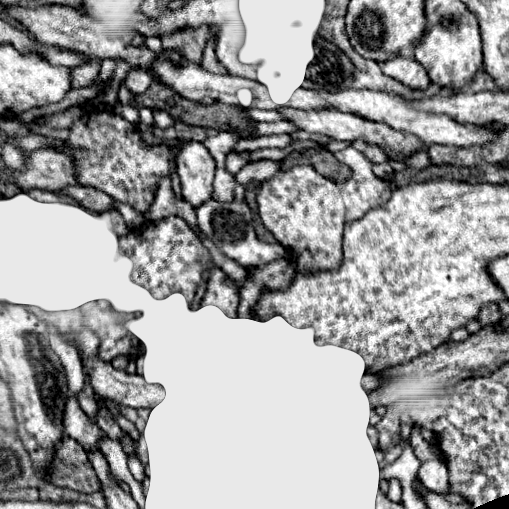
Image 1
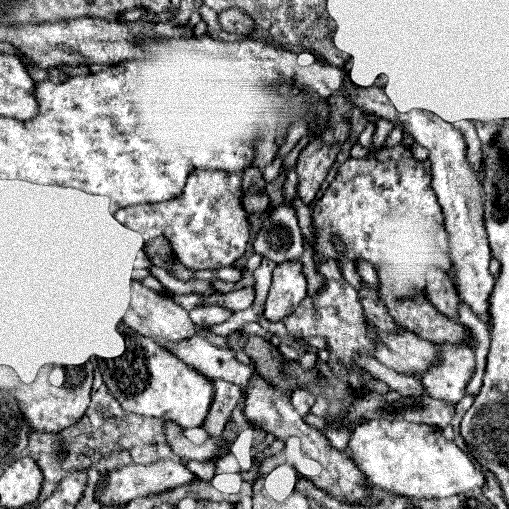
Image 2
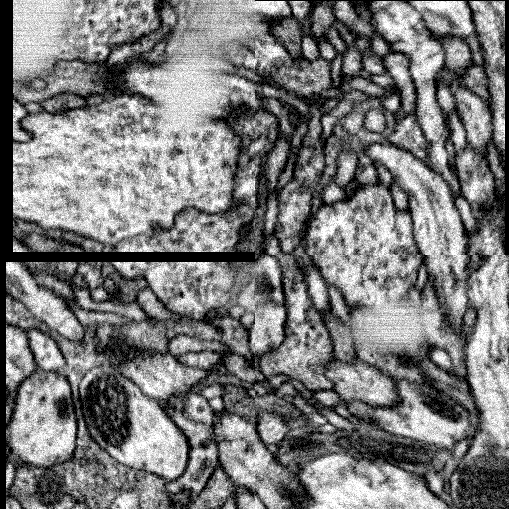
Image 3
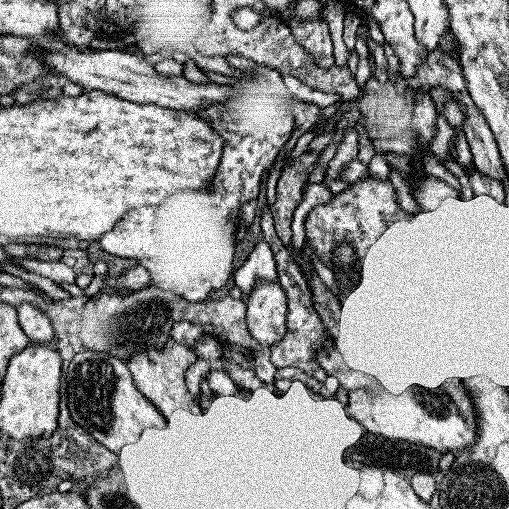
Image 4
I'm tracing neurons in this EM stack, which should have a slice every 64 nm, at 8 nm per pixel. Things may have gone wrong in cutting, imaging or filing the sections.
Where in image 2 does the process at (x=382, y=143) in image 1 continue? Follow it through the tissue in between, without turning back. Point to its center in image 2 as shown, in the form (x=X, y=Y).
(x=138, y=308)

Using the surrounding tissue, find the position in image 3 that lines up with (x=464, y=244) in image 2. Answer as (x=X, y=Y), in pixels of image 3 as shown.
(x=441, y=293)

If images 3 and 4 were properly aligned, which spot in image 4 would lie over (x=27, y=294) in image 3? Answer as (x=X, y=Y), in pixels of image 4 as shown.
(x=13, y=280)

